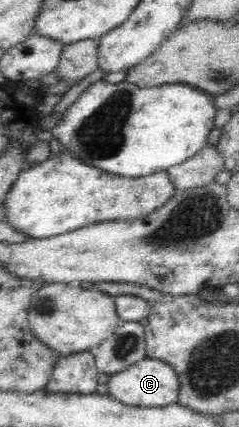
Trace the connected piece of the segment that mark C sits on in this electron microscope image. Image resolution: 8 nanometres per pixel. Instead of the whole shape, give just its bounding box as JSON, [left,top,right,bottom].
[102,357,179,407]

